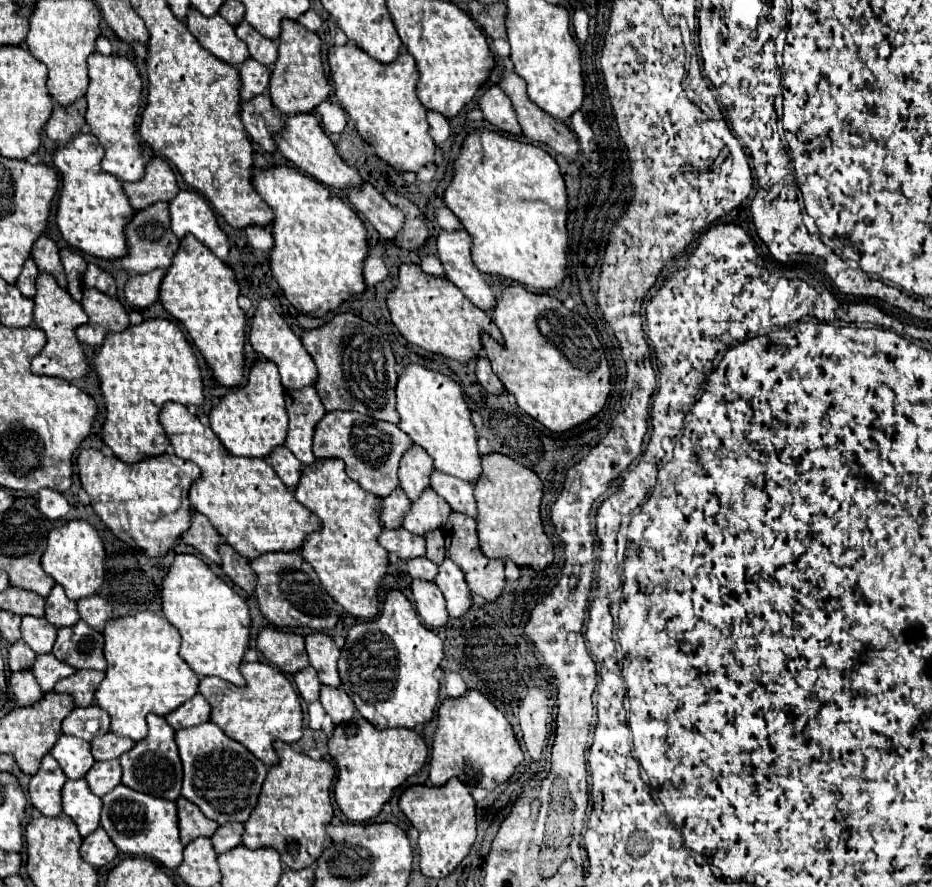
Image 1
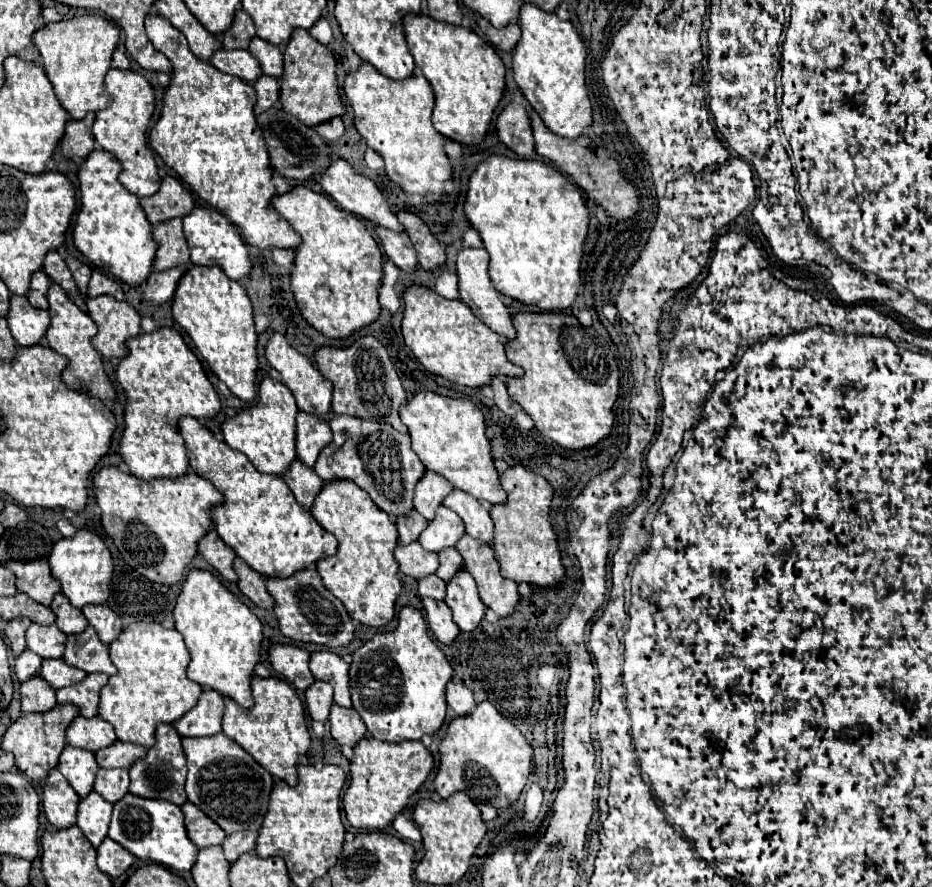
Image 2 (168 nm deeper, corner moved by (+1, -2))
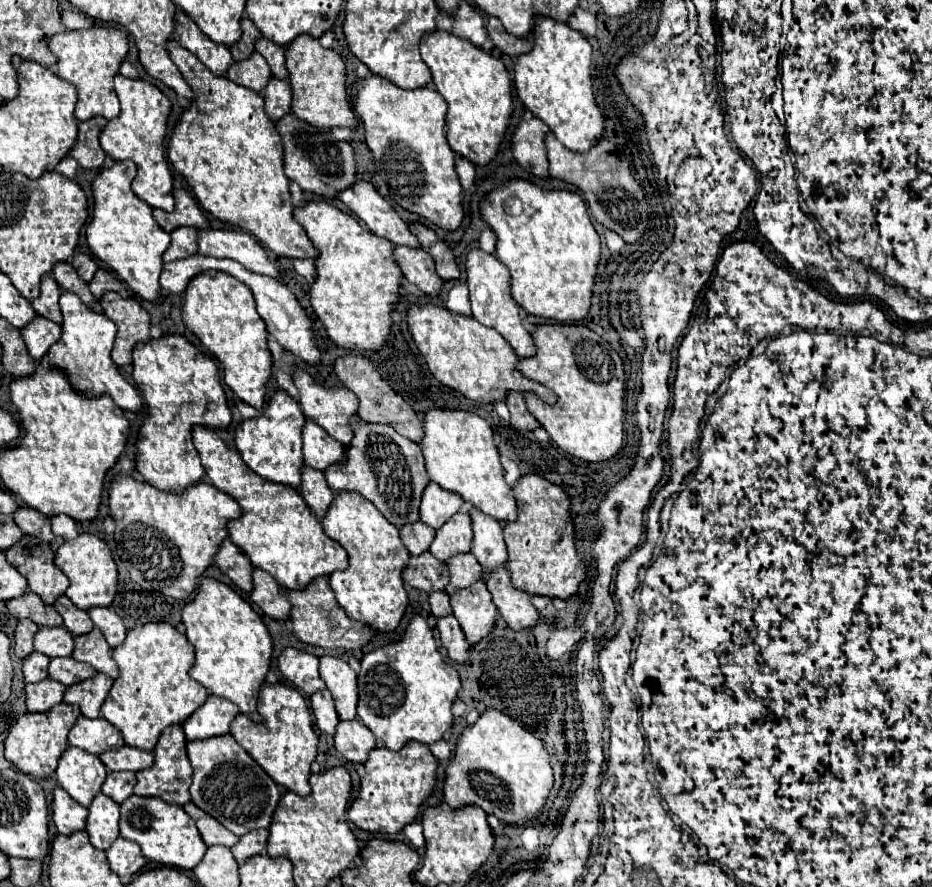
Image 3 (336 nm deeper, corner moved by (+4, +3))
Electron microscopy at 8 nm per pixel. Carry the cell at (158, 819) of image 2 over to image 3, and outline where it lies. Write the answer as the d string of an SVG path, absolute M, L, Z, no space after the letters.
M132 795L120 807L122 807L120 835L124 839L138 843L146 859L178 869L194 869L202 861L208 847L202 841L194 819L190 819L180 805L172 805L154 797Z

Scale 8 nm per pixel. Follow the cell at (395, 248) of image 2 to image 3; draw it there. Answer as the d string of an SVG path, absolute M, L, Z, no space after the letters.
M394 247L396 261L400 269L404 271L404 277L418 285L426 295L436 297L442 289L442 279L434 271L434 259L422 251L422 249L410 249L410 247Z

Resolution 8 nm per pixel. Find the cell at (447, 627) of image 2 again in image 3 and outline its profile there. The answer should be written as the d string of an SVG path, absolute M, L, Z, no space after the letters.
M450 615L450 617L438 619L438 631L440 631L440 641L442 641L448 657L456 663L468 663L470 643L466 641L456 617Z

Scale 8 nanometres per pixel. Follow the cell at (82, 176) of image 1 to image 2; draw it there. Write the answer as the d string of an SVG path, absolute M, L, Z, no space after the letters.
M93 150L77 170L79 178L79 210L73 226L73 244L99 270L109 272L131 286L139 286L151 272L157 244L151 238L151 224L145 218L139 198L125 190L117 180L119 160L107 150Z

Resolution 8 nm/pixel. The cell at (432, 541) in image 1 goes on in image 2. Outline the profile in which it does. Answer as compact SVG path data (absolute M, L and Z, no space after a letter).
M455 548L441 550L441 554L437 554L437 556L439 556L439 568L437 568L435 574L447 582L457 570L461 570L463 560L461 560L461 556L459 556L459 552Z

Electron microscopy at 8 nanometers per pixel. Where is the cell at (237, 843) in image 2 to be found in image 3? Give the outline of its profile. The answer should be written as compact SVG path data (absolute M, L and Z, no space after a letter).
M268 829L250 831L238 841L238 845L232 847L232 853L234 853L236 861L242 865L246 859L260 855L266 849L266 843L268 843Z

